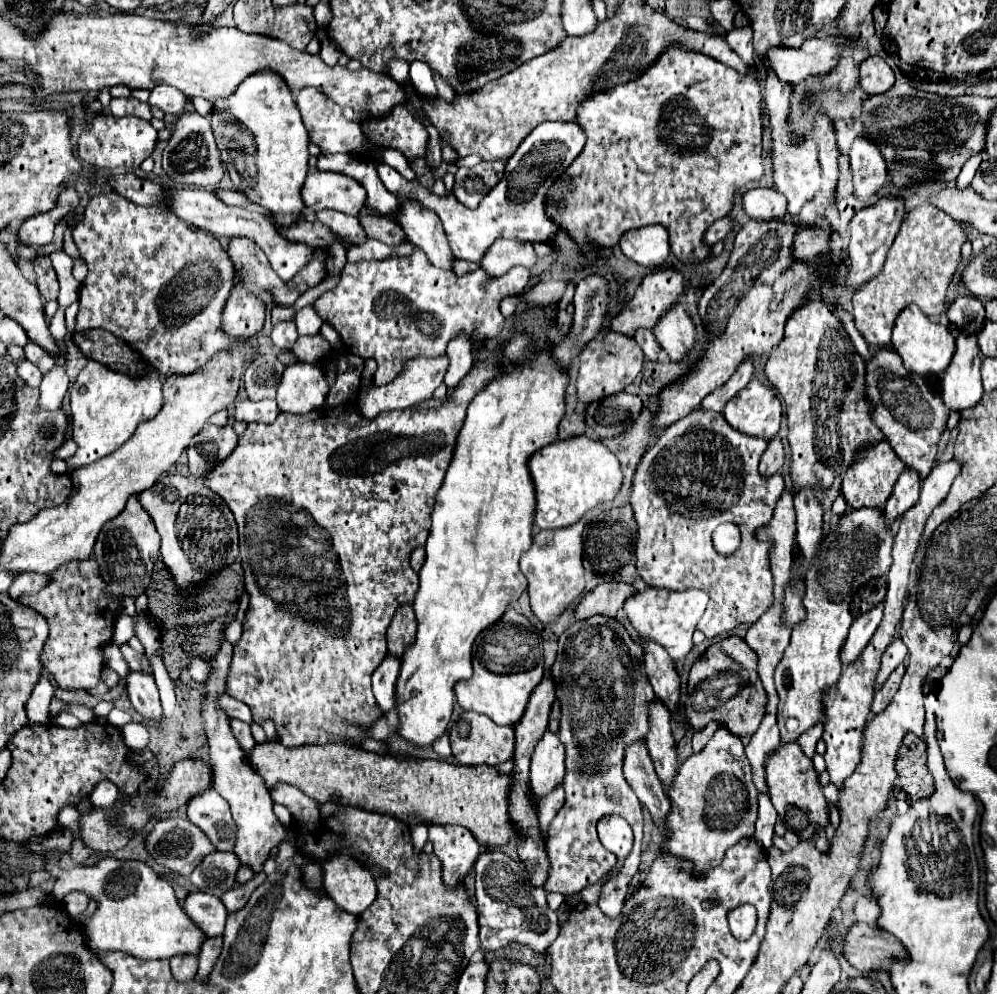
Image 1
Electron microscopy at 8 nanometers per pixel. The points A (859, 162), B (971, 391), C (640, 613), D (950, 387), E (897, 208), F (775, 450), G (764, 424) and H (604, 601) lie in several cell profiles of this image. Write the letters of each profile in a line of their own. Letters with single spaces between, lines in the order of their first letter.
A
B D
C
E
F
G
H

